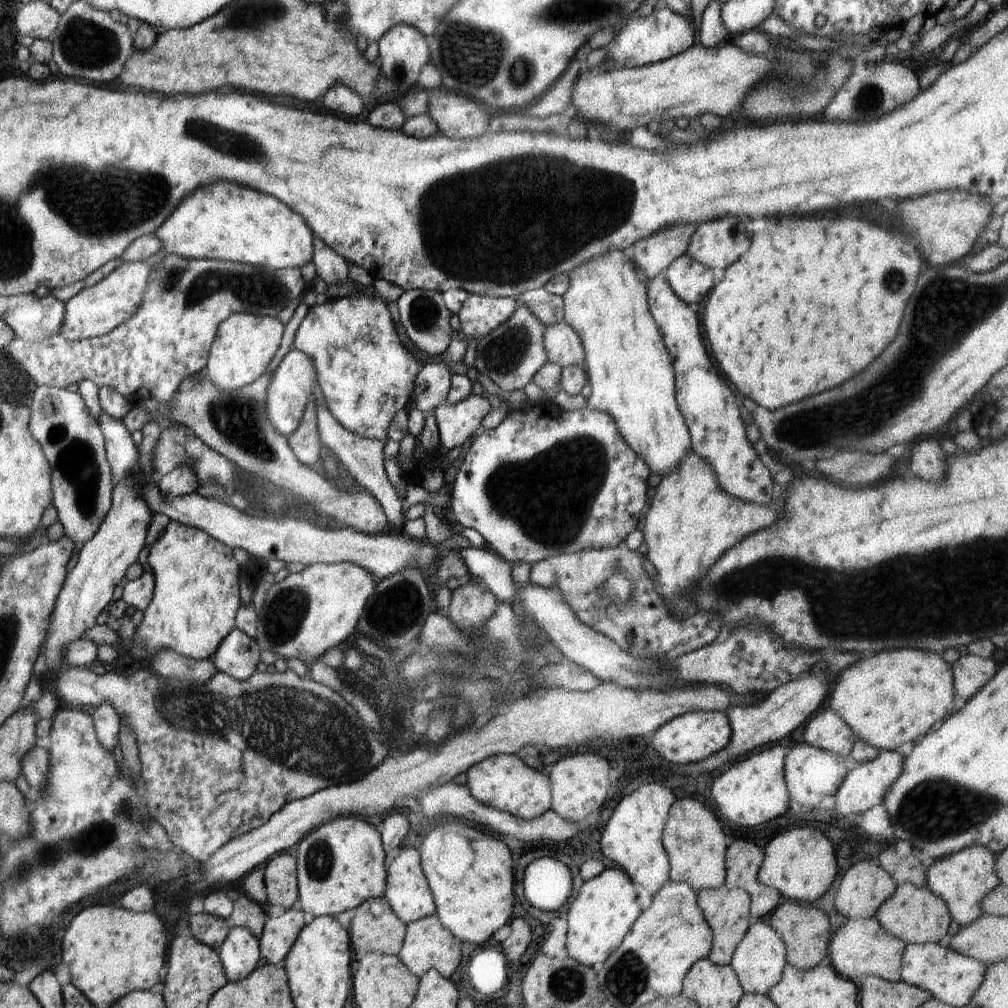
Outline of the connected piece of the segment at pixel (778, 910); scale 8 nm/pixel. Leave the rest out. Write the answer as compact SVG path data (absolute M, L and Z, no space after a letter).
M788 900L779 904L768 916L767 921L785 944L788 965L800 970L810 970L828 958L831 942L830 919L822 910Z

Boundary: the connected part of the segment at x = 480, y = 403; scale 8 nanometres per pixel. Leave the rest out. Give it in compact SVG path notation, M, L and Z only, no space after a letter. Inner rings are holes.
M474 392L456 404L439 404L433 413L439 430L440 446L450 451L456 446L469 444L480 431L482 419L491 410L489 398Z

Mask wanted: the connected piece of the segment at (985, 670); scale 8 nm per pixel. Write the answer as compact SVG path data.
M970 654L959 657L951 665L954 694L968 701L995 676L999 666L994 658L985 659Z

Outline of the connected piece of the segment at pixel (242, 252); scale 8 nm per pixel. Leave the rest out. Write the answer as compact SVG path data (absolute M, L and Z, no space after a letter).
M212 182L210 186L194 190L194 194L178 206L176 214L170 214L159 226L156 235L162 243L156 254L158 260L170 254L267 266L272 270L300 269L311 261L315 241L302 216L292 212L286 204L234 182Z

